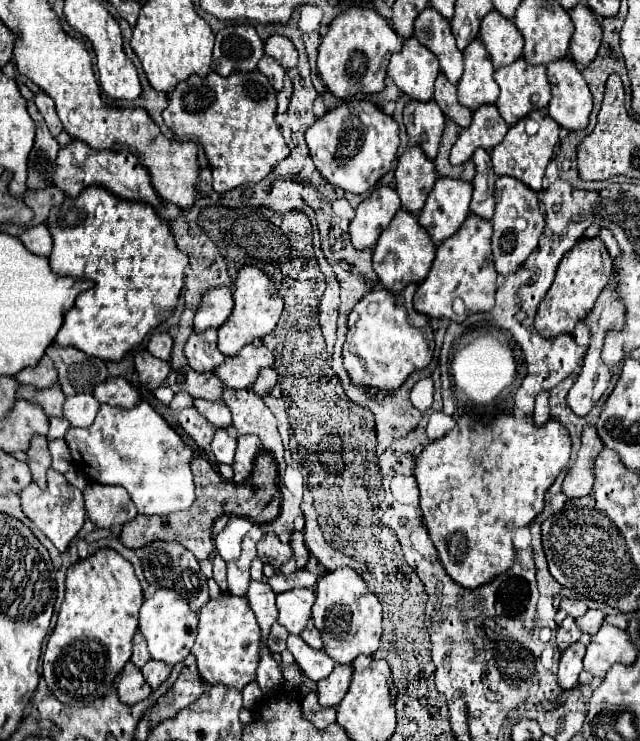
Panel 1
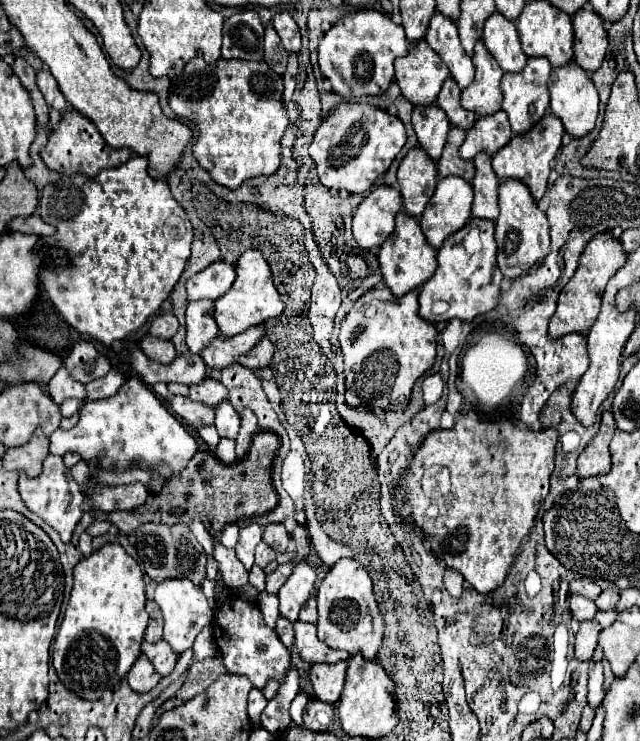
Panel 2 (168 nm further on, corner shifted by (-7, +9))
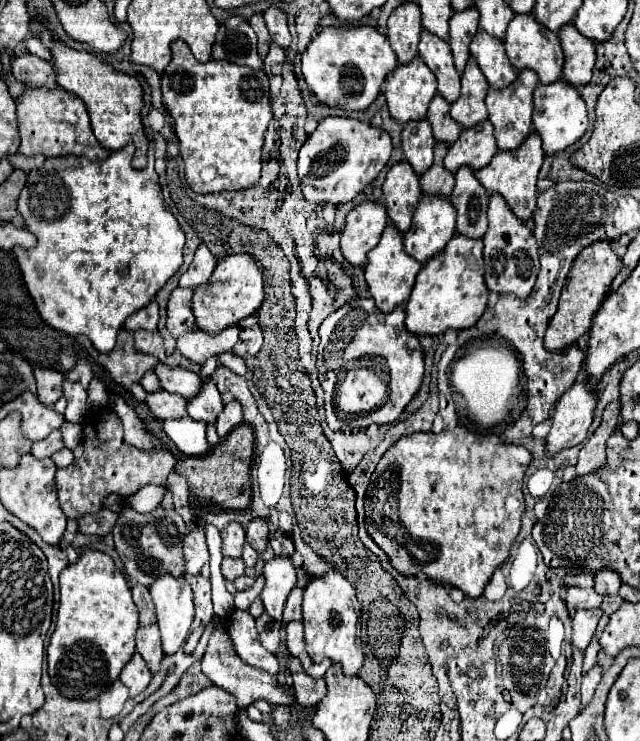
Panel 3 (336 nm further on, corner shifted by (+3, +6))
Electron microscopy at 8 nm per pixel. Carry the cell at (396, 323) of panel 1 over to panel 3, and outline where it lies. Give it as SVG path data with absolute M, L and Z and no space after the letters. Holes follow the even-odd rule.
M358 298L358 300L344 304L342 308L334 310L320 324L318 334L320 334L320 346L318 346L318 354L316 354L316 366L318 366L318 380L324 390L326 422L330 426L330 430L342 430L342 432L344 430L362 430L362 428L368 428L370 424L382 426L382 424L390 424L390 422L398 420L398 416L402 414L406 404L420 390L420 384L424 378L424 356L420 350L420 342L414 334L408 334L408 330L404 330L404 310L396 308L392 312L384 314L374 306L372 300ZM370 358L382 358L386 364L388 398L378 410L346 420L346 428L344 428L344 420L340 420L336 416L336 410L332 406L336 386L340 384L340 378L344 378L348 368L366 366Z

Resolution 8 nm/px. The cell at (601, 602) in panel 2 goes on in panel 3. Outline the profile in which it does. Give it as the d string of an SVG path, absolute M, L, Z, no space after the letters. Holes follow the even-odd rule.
M604 566L596 572L596 584L594 584L594 590L600 590L600 594L614 594L618 592L622 580L620 580L620 574L616 572L616 568L612 566Z

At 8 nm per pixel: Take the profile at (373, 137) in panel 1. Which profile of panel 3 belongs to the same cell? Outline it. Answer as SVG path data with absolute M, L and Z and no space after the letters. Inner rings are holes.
M324 118L300 148L298 178L304 198L314 204L330 202L336 206L354 200L388 164L390 152L392 140L382 128L352 118Z

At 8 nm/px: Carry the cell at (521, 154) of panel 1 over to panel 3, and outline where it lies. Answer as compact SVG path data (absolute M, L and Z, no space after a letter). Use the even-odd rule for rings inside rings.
M530 134L520 148L508 152L496 152L496 156L488 166L476 170L476 178L490 194L500 194L506 200L508 208L522 222L526 222L532 218L532 212L536 208L536 198L538 198L536 182L538 182L538 172L542 168L542 160L544 160L544 150L540 146L540 136Z

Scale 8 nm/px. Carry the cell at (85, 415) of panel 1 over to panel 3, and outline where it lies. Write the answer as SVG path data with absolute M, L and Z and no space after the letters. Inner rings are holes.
M34 368L34 378L38 386L38 398L46 406L52 406L62 396L62 372L50 368Z

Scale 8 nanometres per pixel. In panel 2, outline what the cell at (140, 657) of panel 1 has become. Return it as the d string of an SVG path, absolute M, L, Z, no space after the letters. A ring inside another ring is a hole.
M148 601L146 611L150 615L150 621L148 621L148 629L146 629L146 637L144 639L148 643L156 643L156 641L162 639L162 613L158 611L156 603L152 603L152 601Z

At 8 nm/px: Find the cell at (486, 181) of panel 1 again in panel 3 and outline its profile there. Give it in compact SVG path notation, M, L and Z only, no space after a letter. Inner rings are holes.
M462 166L456 174L456 184L450 194L450 204L456 208L456 232L468 238L482 238L486 224L486 210L488 210L488 192L480 182L476 182L474 170Z

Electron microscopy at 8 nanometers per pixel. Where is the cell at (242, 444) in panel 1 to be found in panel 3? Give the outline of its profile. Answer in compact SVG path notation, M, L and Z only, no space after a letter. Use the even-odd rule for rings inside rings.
M230 400L228 404L224 404L224 410L220 412L220 416L218 416L218 420L216 420L218 436L220 436L220 438L226 438L228 432L230 432L234 426L238 426L238 424L242 424L242 406L240 406L240 402Z

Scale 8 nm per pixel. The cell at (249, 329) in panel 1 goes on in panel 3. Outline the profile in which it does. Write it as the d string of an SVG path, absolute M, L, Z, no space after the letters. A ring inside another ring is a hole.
M232 254L216 262L210 280L194 290L192 312L196 326L206 334L218 334L226 326L238 324L240 318L254 314L264 302L264 284L262 270L250 254Z

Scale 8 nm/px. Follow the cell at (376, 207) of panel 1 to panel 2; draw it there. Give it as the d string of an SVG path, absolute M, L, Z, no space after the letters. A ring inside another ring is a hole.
M380 185L358 205L354 213L354 239L362 249L380 247L394 231L394 217L402 209L402 197L394 187Z

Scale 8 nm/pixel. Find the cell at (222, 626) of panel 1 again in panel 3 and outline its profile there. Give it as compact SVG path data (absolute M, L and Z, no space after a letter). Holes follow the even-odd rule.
M232 610L228 620L228 634L232 638L236 654L250 666L268 670L270 674L278 674L278 660L272 652L260 646L260 638L256 634L256 624L250 612Z

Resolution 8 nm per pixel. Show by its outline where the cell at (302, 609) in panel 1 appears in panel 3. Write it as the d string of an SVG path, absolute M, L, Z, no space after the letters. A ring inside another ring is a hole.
M274 556L264 564L262 570L264 576L264 588L262 588L262 602L264 610L280 622L280 614L284 610L284 602L290 594L290 590L296 586L296 568L292 566L290 558Z

